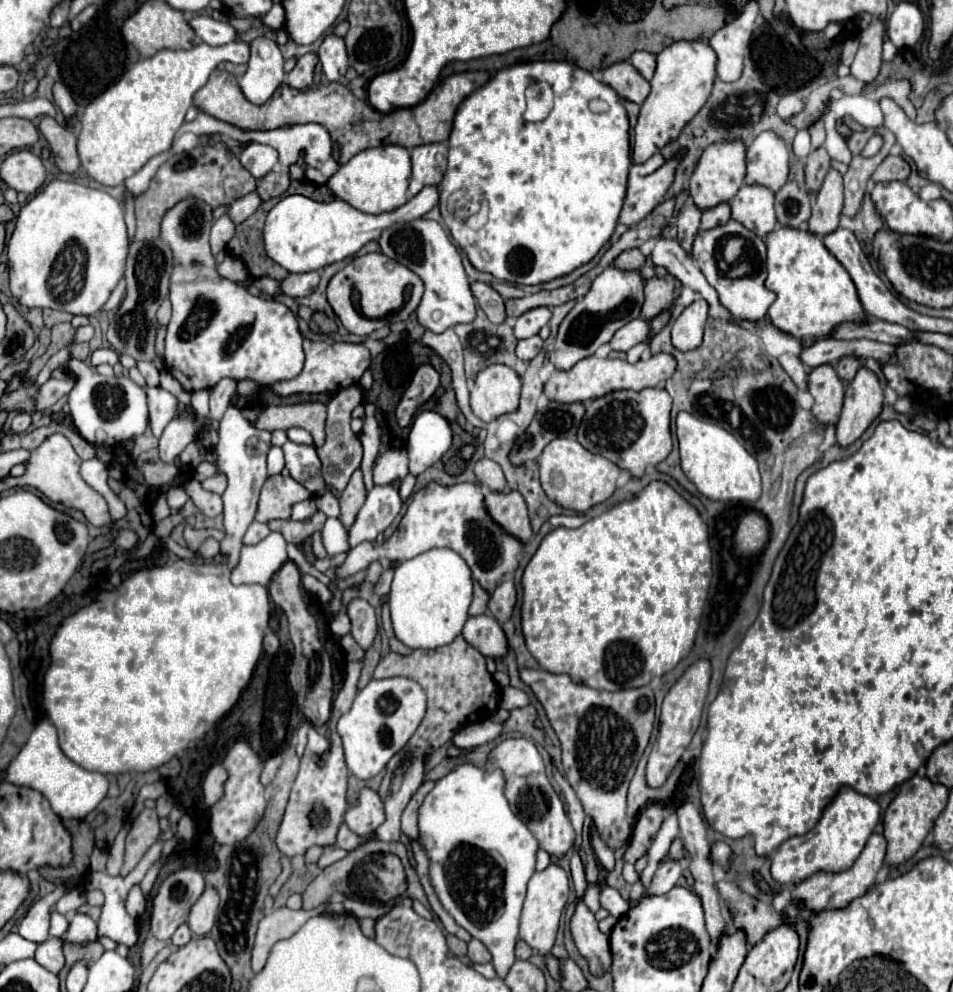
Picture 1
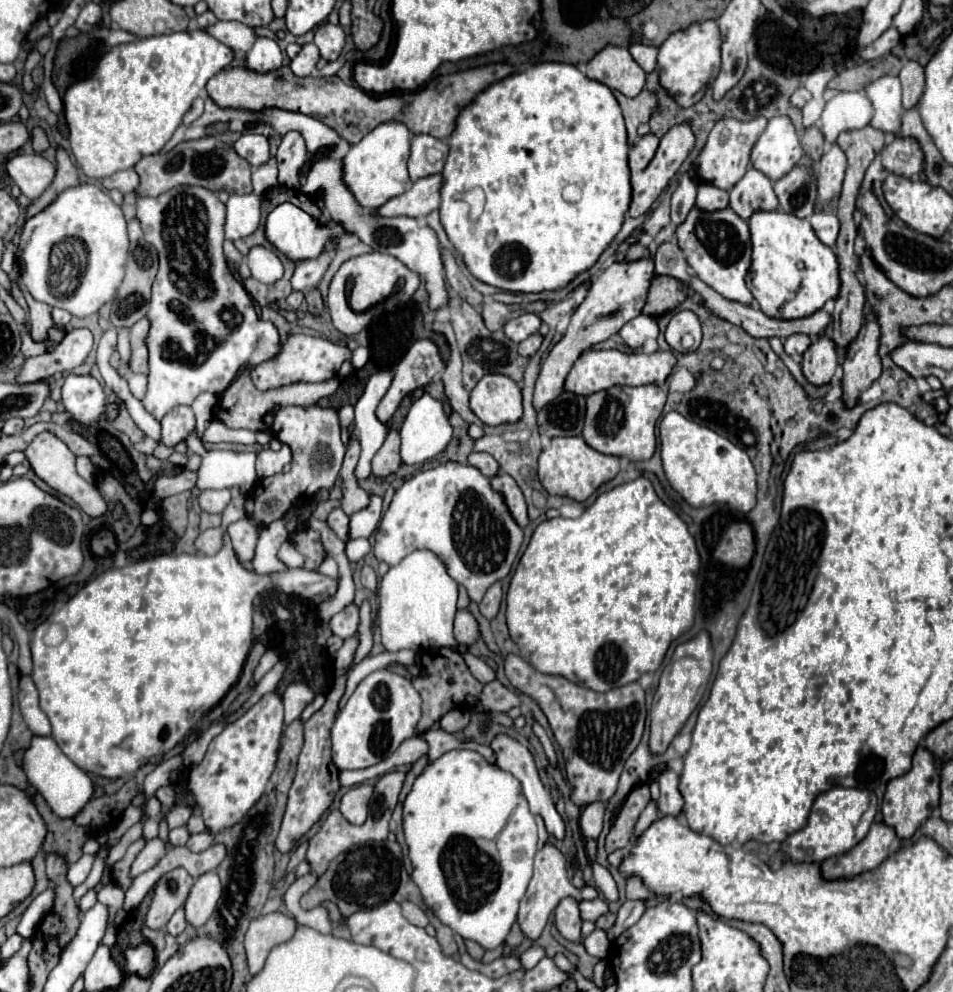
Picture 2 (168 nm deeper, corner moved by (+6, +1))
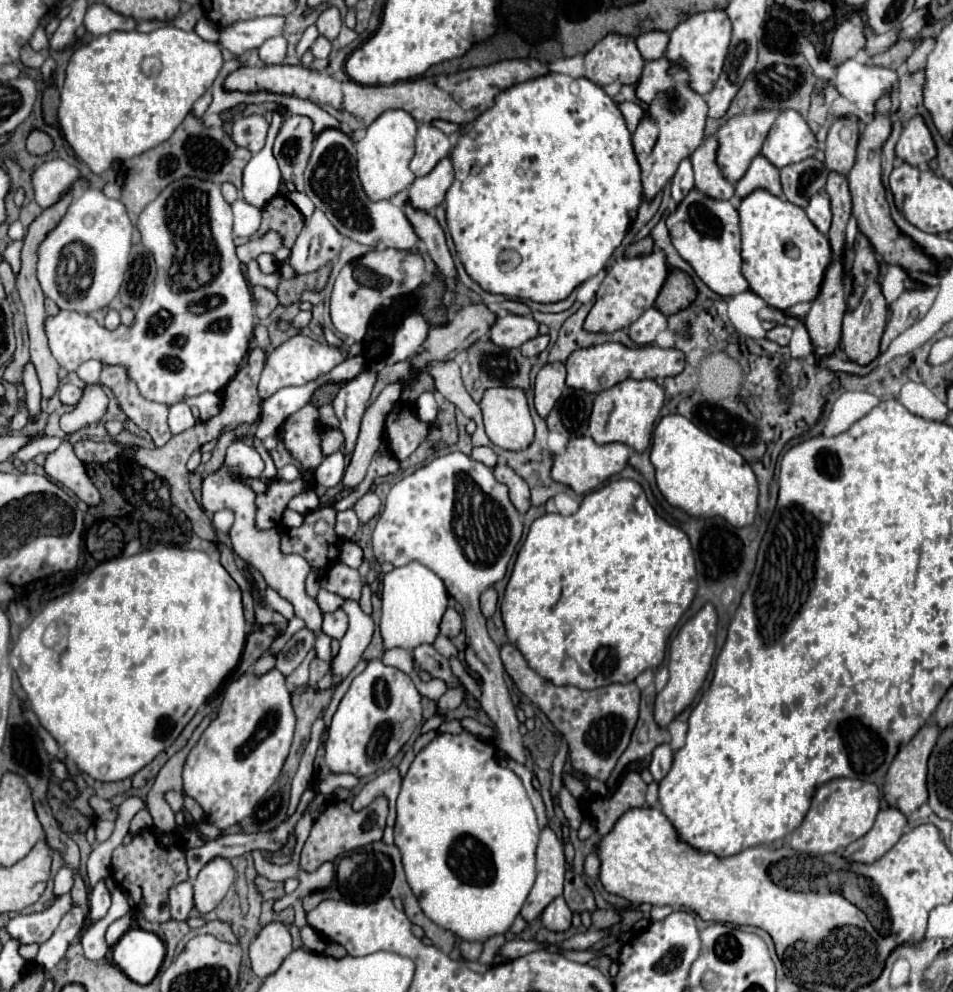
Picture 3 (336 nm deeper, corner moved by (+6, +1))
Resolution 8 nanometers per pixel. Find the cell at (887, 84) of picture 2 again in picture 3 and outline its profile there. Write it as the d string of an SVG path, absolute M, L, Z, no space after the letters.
M849 59L837 67L837 91L869 115L875 113L875 103L879 97L893 93L895 83L897 73L887 67L865 65L855 59Z

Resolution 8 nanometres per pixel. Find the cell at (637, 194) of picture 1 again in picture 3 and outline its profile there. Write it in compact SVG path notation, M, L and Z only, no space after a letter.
M665 55L655 61L645 61L641 79L635 87L635 97L647 105L647 113L643 119L653 121L655 127L659 127L655 147L641 163L641 181L647 199L653 199L663 189L663 185L677 171L679 163L691 157L691 153L705 139L705 119L707 119L705 99L697 91L693 91L687 81L675 83L669 75L669 69L671 69L671 61Z

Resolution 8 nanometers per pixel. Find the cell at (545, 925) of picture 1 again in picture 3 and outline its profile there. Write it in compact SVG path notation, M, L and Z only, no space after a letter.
M545 827L541 831L541 841L537 847L537 879L521 909L525 921L537 919L541 911L563 893L565 873L566 860L561 841L549 827Z

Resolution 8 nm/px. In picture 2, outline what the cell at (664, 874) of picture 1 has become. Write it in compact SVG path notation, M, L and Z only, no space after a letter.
M627 899L627 901L621 905L619 913L617 913L617 923L607 931L609 939L613 941L613 939L619 937L627 927L631 927L633 923L637 923L637 921L641 919L643 911L645 911L645 901L643 901L643 899L637 899L637 901Z

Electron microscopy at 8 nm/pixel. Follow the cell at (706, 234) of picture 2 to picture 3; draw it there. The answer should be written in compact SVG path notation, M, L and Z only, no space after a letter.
M691 189L683 203L667 217L667 229L679 255L695 269L701 281L721 297L731 297L749 289L741 273L741 233L739 213L731 201L711 199L699 189Z

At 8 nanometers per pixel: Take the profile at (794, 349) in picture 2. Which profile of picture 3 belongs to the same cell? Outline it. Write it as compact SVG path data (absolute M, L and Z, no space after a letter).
M775 325L773 329L769 329L769 331L767 331L767 335L765 335L765 337L767 337L769 341L779 343L779 345L789 345L791 333L793 333L793 329L791 329L791 327L787 327L787 325Z

